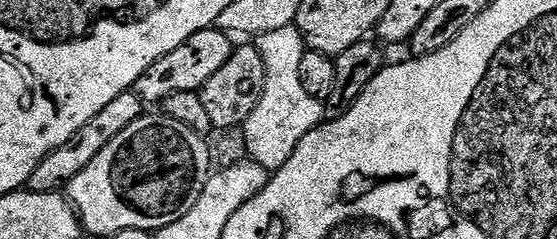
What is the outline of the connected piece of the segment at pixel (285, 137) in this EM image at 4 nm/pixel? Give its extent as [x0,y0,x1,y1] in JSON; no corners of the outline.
[241,26,324,173]

